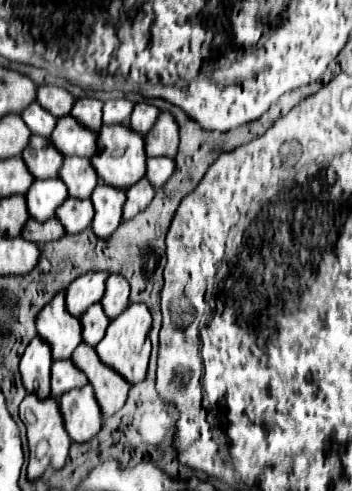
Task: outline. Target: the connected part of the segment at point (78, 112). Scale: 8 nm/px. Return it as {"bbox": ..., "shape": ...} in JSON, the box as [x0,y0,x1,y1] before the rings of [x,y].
{"bbox":[71,97,103,131],"shape":[[[85,97],[85,99],[79,99],[77,105],[73,107],[73,113],[71,113],[77,121],[81,121],[83,125],[87,125],[89,129],[97,131],[101,129],[103,125],[103,101],[99,99],[93,99],[93,97]]]}

